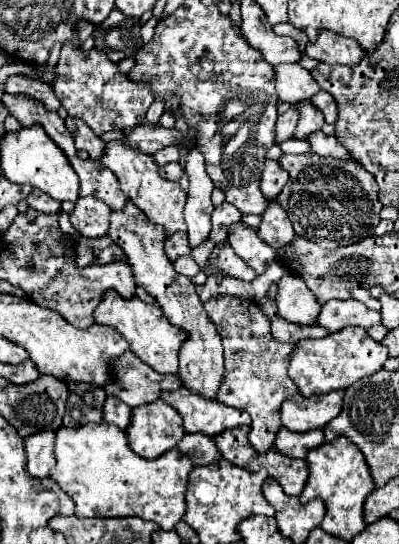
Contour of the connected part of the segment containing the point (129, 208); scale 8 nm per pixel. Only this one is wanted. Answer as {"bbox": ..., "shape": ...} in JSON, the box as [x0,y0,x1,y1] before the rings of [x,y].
{"bbox":[108,204,224,400],"shape":[[[126,204],[120,212],[110,216],[108,236],[122,248],[124,258],[126,258],[128,266],[132,268],[134,282],[156,300],[156,304],[162,308],[162,312],[170,324],[188,332],[188,338],[180,348],[178,376],[180,376],[182,384],[186,384],[188,390],[214,400],[216,392],[220,388],[220,380],[224,376],[222,340],[220,340],[220,334],[216,332],[212,320],[208,318],[208,314],[196,294],[192,280],[188,280],[186,276],[180,276],[172,268],[172,262],[168,260],[168,256],[164,252],[164,242],[168,238],[164,234],[166,234],[164,228],[158,224],[152,224],[144,216],[144,212],[140,208],[136,208],[134,204]]]}

